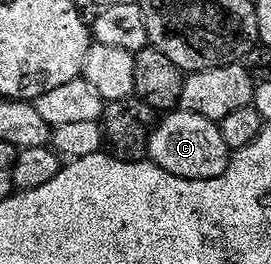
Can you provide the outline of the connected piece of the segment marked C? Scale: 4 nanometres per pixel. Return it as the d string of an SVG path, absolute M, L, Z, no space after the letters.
M180 110L168 113L162 120L149 135L148 159L152 163L167 170L167 174L175 174L175 178L184 180L218 180L225 173L231 150L227 142L223 142L218 121L203 118L203 114Z

